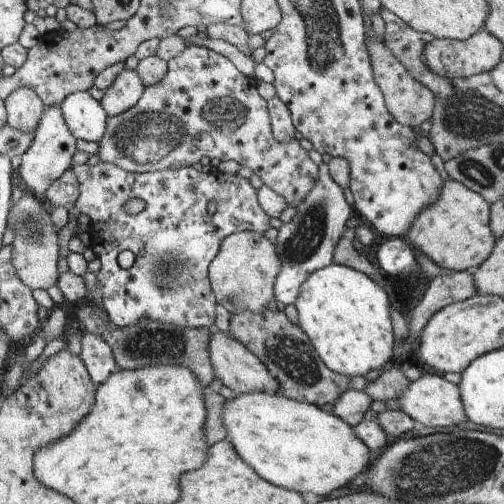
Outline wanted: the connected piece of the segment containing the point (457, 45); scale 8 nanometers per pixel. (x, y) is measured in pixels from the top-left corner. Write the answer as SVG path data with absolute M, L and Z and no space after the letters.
M486 29L475 32L468 40L434 39L424 47L426 66L440 76L450 78L466 78L482 72L490 72L500 61L503 44L496 36Z

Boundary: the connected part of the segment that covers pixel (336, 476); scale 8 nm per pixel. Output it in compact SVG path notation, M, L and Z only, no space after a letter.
M280 393L238 394L236 398L226 399L222 422L226 426L227 438L241 455L246 464L257 470L258 476L273 485L296 491L300 494L311 492L316 496L330 495L354 480L362 470L370 467L370 450L356 434L354 428L338 418L333 412L326 413L315 404L297 401Z

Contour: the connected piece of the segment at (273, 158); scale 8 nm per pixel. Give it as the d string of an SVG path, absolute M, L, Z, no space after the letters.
M188 43L187 47L182 51L182 54L178 54L176 58L167 61L166 76L164 76L160 82L145 87L144 94L134 108L130 108L126 113L116 116L107 116L106 132L104 132L104 136L102 136L100 142L98 142L99 149L96 155L99 156L100 162L119 165L131 173L158 172L161 169L178 169L180 166L202 164L202 160L206 160L206 156L211 159L214 158L214 160L220 160L220 162L232 160L238 162L242 167L248 166L250 170L253 170L256 176L260 176L264 185L272 188L274 192L278 192L278 194L288 202L288 207L297 207L303 203L304 198L308 196L310 190L312 190L316 182L318 182L318 166L310 159L308 151L300 146L298 139L294 138L291 141L282 143L274 138L272 118L268 118L268 109L269 108L266 108L266 100L254 90L252 82L250 82L246 76L242 76L242 74L238 72L238 68L236 68L228 58L224 58L223 55L220 56L214 49Z

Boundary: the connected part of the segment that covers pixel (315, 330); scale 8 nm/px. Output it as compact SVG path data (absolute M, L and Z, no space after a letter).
M334 262L320 270L315 270L300 286L295 307L298 311L299 327L311 340L318 356L330 370L353 378L366 376L373 370L383 371L390 367L395 345L392 318L390 318L393 305L384 286L370 280L366 274Z

